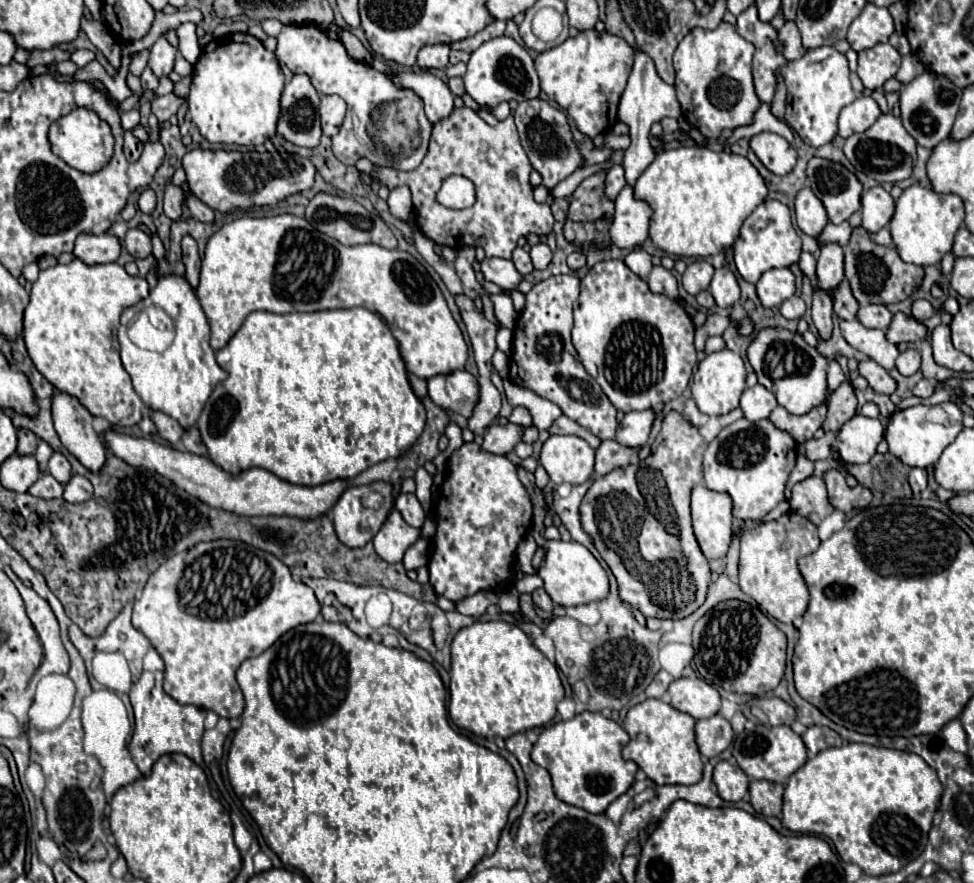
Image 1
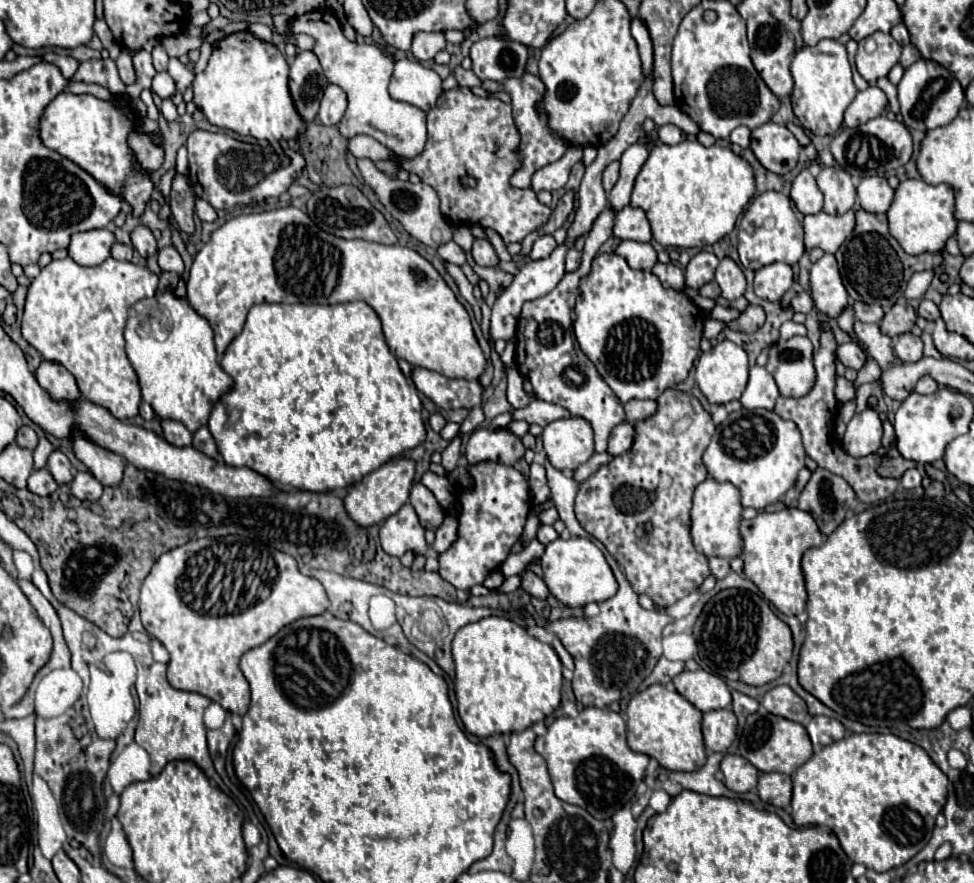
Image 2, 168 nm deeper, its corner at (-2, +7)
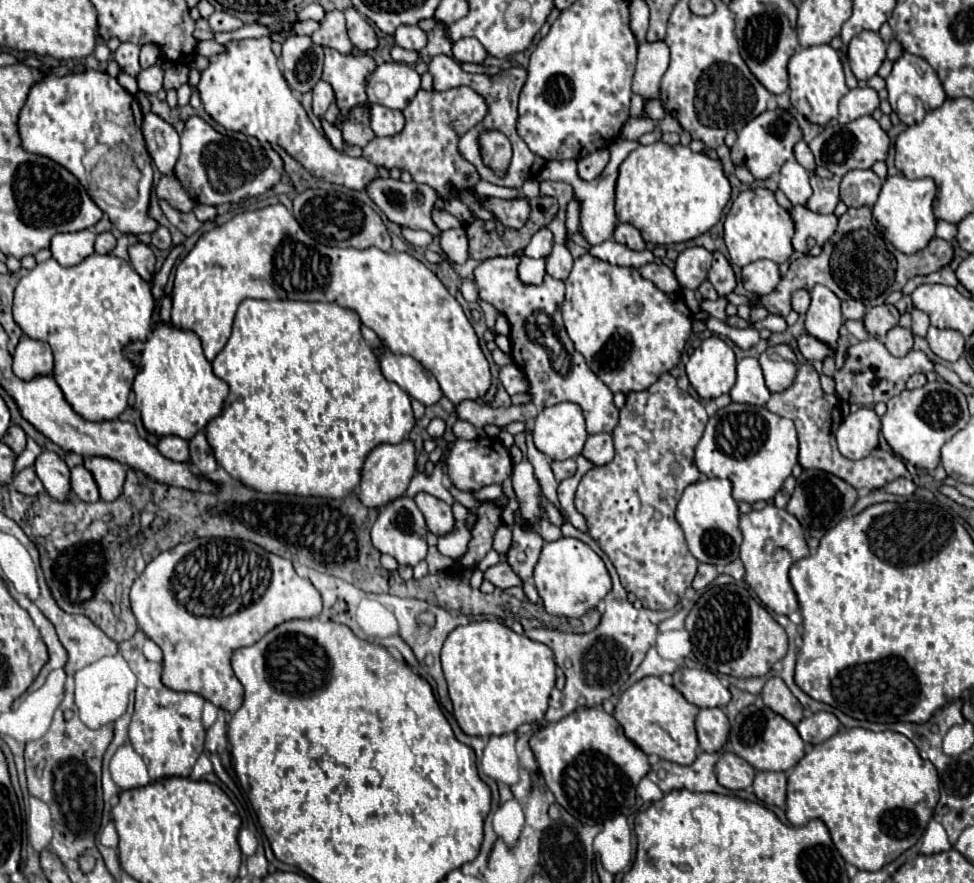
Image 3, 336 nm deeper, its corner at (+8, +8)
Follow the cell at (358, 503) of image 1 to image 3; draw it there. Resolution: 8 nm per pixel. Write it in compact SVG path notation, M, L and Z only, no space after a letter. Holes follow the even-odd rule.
M404 439L402 443L390 445L390 443L382 443L376 449L370 451L370 455L366 457L364 469L362 469L362 481L358 487L358 497L366 507L382 507L388 501L404 495L404 491L408 489L410 479L414 477L416 471L416 447L414 441Z

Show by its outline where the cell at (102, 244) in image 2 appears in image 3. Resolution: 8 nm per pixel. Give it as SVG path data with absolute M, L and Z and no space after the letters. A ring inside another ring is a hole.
M88 229L76 233L56 233L50 241L52 257L64 267L78 265L94 253L94 239L96 235Z

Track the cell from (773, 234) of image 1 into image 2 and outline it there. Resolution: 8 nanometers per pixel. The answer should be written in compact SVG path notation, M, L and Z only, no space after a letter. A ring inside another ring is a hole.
M768 190L760 196L756 196L742 220L740 220L740 232L738 232L738 254L744 268L760 270L772 262L786 262L796 264L804 254L804 242L802 242L802 224L798 222L798 216L792 210L792 202L782 192Z

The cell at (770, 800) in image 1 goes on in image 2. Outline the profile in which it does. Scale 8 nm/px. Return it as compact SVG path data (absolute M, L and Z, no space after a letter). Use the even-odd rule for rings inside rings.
M780 772L760 774L758 796L766 804L786 808L792 800L792 780L790 780L790 776L780 774Z

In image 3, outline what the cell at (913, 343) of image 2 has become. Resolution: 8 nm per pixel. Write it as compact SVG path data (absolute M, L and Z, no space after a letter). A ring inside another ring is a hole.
M892 327L884 339L884 345L886 349L896 355L896 357L902 357L906 355L910 349L912 349L912 331L910 329L904 329L904 327Z

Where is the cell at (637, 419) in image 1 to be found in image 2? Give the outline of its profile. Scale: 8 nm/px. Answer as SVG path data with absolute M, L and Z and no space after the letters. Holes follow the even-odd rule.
M624 420L620 422L612 434L610 434L610 442L608 442L608 454L612 456L618 456L618 454L624 454L626 450L630 450L630 446L634 444L634 426Z

